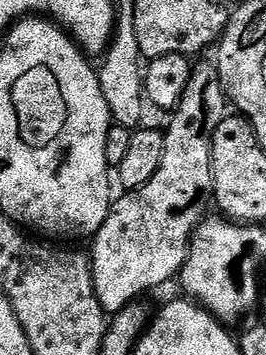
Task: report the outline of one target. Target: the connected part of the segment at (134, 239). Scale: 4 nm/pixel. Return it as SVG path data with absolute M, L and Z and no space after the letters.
M198 64L187 83L187 91L183 91L183 99L172 110L169 129L164 130L159 171L143 187L122 192L122 197L112 202L103 227L91 239L95 295L106 314L118 313L124 305L134 304L144 298L141 297L144 293L180 274L189 258L193 230L206 216L205 204L211 201L213 136L226 116L227 98L216 64Z

